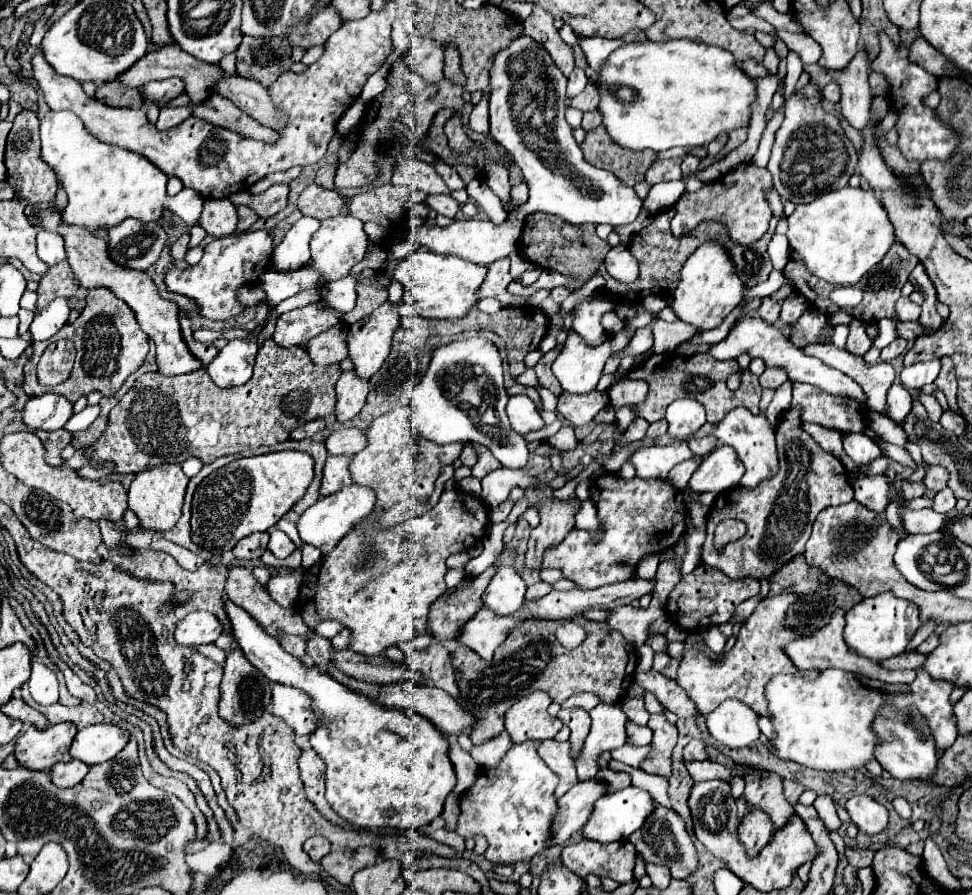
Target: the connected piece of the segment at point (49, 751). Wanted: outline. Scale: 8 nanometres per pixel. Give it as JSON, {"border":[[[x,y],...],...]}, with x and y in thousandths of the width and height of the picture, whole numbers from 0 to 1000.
{"border":[[[60,808],[45,817],[29,812],[14,832],[14,844],[19,855],[31,861],[51,861],[60,850],[72,850],[72,830],[78,821],[74,808]]]}

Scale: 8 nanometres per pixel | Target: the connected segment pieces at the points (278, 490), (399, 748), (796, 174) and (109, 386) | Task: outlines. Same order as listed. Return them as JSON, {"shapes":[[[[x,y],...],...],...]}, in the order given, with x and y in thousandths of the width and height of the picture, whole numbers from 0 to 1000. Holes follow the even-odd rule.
{"shapes":[[[[288,504],[253,511],[216,528],[200,549],[198,558],[198,604],[220,625],[235,620],[241,609],[263,593],[276,593],[305,560],[311,558],[323,533],[323,515],[317,506]]],[[[230,669],[230,683],[237,692],[239,712],[245,716],[245,723],[249,725],[253,736],[280,763],[290,763],[315,772],[321,779],[323,794],[333,799],[333,810],[327,812],[323,821],[319,821],[319,832],[323,839],[327,839],[327,844],[331,844],[335,853],[335,895],[354,917],[377,928],[395,924],[422,928],[444,920],[455,908],[457,893],[469,877],[467,857],[461,848],[459,821],[451,819],[449,812],[442,812],[440,803],[434,803],[430,799],[418,799],[416,794],[397,792],[387,783],[350,765],[331,747],[315,745],[305,734],[294,730],[282,712],[274,709],[274,705],[270,705],[263,692],[259,692],[253,683],[249,683],[249,678],[241,676],[235,669]]],[[[831,93],[809,113],[809,131],[798,149],[794,175],[788,187],[802,220],[819,229],[833,227],[850,213],[870,209],[883,182],[883,171],[868,151],[864,133],[846,122],[846,111],[846,102],[837,93]]],[[[91,323],[88,347],[84,347],[84,352],[74,363],[66,363],[51,381],[33,383],[33,399],[25,408],[25,419],[27,419],[25,437],[29,444],[41,444],[49,437],[56,437],[56,439],[66,441],[72,450],[78,450],[84,441],[91,441],[95,437],[101,437],[107,444],[115,444],[126,432],[130,421],[134,417],[142,415],[142,410],[148,406],[150,397],[152,397],[152,374],[144,368],[144,363],[138,354],[138,347],[134,347],[134,343],[130,339],[126,339],[119,330],[113,330],[113,325],[109,325],[109,323],[97,323],[97,325]],[[60,379],[72,379],[78,385],[80,394],[78,394],[74,419],[68,428],[64,428],[60,432],[41,432],[37,426],[39,401],[45,394],[45,390]]]]}

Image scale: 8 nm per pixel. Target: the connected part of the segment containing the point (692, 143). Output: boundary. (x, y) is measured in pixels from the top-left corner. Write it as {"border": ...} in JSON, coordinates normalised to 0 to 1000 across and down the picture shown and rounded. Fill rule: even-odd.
{"border":[[[689,44],[689,46],[650,46],[638,50],[630,57],[615,82],[613,88],[619,126],[619,140],[623,142],[628,155],[646,169],[671,166],[675,171],[691,164],[722,164],[735,158],[741,149],[751,149],[753,144],[765,142],[772,135],[772,115],[778,111],[776,88],[761,79],[755,64],[749,57],[710,44]],[[646,97],[652,102],[650,113],[638,113],[634,99]]]}

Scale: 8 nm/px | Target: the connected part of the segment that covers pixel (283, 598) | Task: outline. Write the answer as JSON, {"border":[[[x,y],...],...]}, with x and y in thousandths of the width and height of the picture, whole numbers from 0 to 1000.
{"border":[[[305,638],[300,642],[284,642],[276,649],[276,663],[278,667],[290,676],[290,678],[302,678],[307,669],[307,656],[309,656],[311,640]]]}

